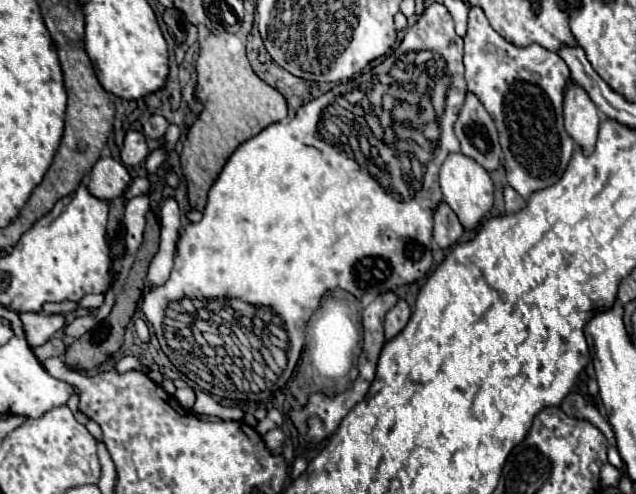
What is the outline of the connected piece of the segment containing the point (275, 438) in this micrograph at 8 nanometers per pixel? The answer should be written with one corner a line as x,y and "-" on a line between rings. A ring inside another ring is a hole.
277,427
277,429
271,429
265,433
265,443
267,447
273,451
273,453
281,453
281,443
283,443
283,431

